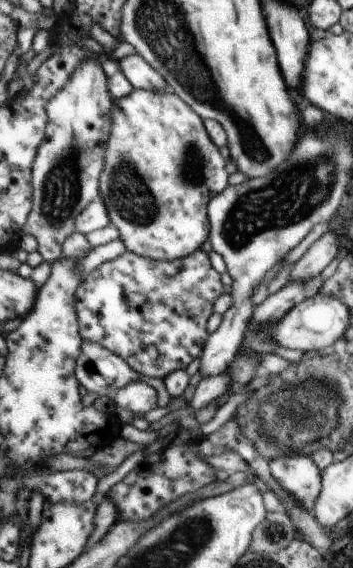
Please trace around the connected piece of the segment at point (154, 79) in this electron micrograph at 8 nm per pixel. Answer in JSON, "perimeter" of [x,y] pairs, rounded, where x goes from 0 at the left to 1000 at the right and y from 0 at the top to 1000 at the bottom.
{"perimeter":[[[394,95],[360,97],[334,107],[334,114],[382,157],[411,160],[482,160],[462,134]]]}

